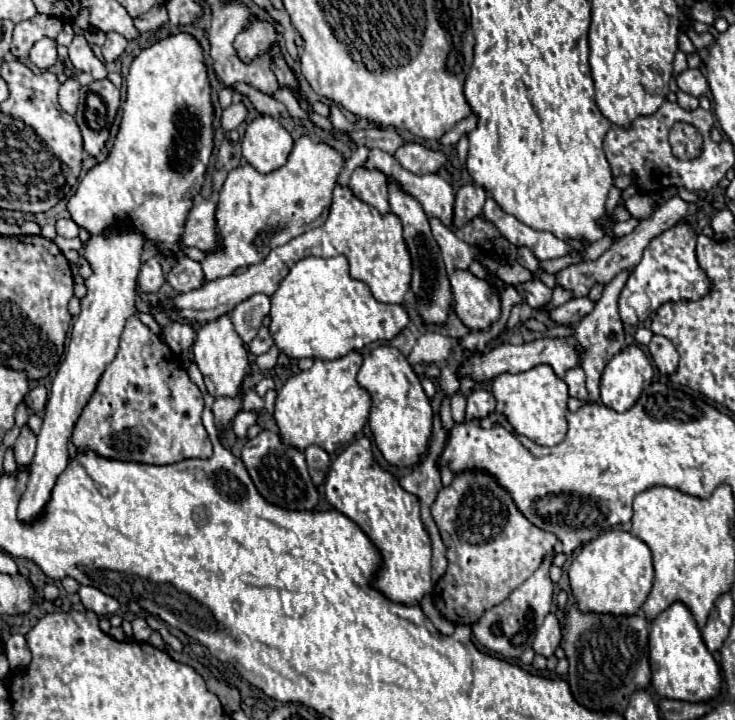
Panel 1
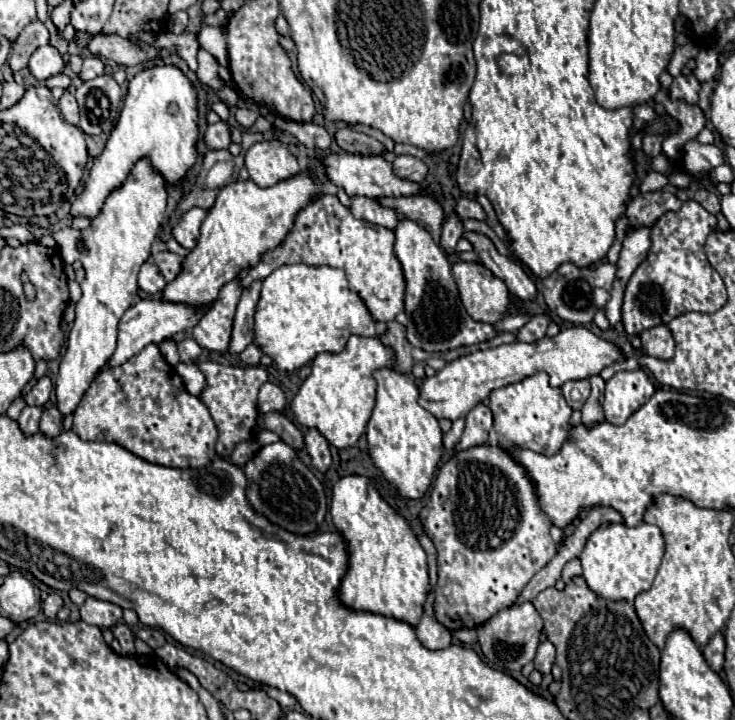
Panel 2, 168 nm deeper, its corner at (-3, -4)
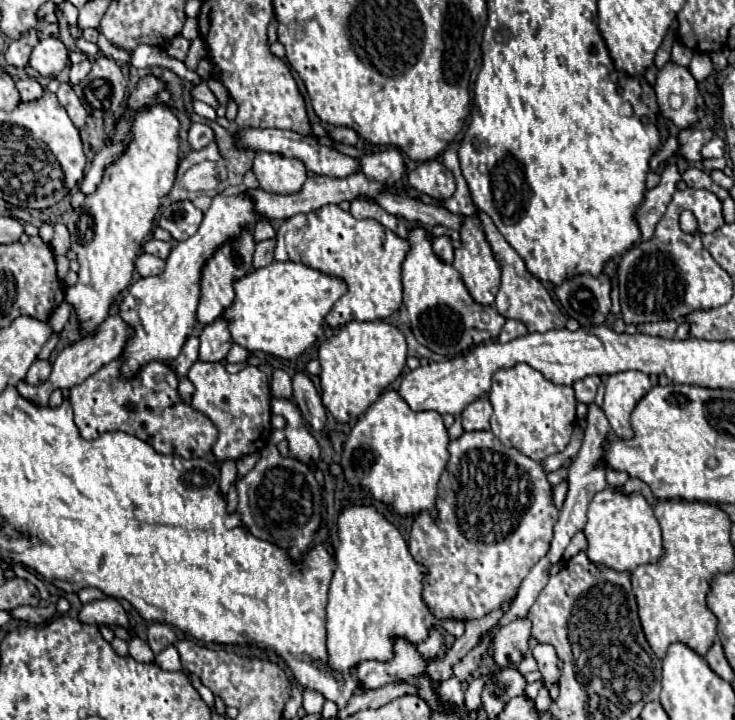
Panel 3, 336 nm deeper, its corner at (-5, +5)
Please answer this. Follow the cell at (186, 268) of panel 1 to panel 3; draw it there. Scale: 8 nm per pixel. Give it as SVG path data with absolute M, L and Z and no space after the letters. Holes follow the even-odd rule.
M151 238L151 240L147 240L147 242L143 244L143 250L145 250L147 254L153 254L153 256L159 256L159 258L167 260L167 256L169 256L169 252L171 252L171 244Z

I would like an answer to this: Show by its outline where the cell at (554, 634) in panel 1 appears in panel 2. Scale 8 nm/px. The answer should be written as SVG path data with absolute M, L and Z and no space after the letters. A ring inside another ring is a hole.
M547 639L541 641L533 663L535 663L535 669L537 669L541 675L551 673L551 667L553 667L553 663L555 663L555 647L553 647Z

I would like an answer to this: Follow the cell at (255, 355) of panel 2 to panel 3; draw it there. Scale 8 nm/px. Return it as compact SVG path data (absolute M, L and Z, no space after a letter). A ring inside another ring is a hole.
M233 344L233 348L227 354L227 362L245 362L249 356L251 356L251 350L247 350L239 344Z

